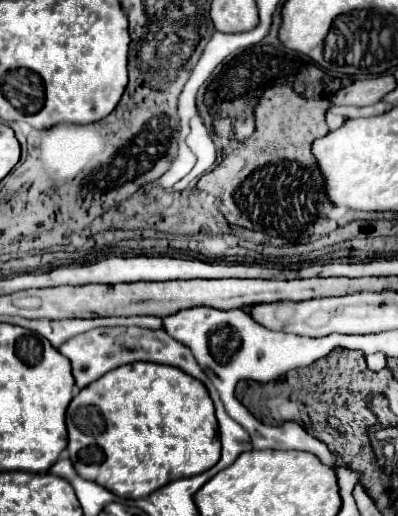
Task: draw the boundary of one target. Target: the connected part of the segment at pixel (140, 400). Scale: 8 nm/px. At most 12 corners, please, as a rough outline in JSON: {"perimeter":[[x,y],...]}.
{"perimeter":[[130,363],[68,405],[82,479],[142,499],[220,459],[206,387]]}

